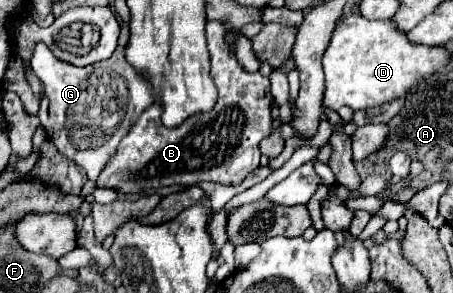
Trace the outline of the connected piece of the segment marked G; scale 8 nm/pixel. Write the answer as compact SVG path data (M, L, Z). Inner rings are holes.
M37 42L31 56L31 68L45 86L39 120L57 150L87 170L95 180L107 160L113 156L119 140L129 132L139 114L151 106L151 84L125 60L125 50L117 48L111 58L77 68L51 56L51 50Z

